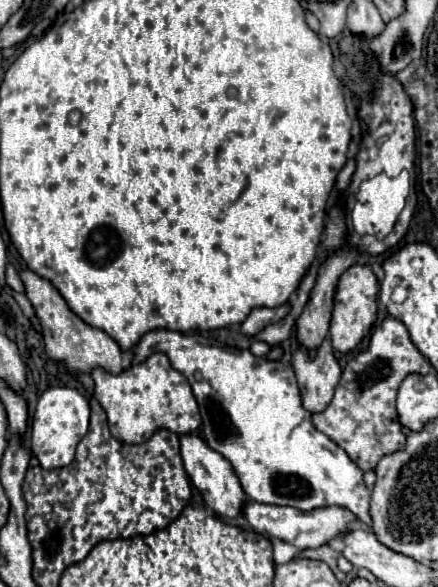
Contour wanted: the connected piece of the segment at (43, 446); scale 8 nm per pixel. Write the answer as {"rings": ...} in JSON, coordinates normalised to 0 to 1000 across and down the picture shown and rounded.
{"rings":[[[126,658],[94,671],[75,719],[71,719],[71,767],[89,790],[107,801],[144,797],[171,780],[171,763],[180,750],[199,739],[203,726],[203,681],[171,661]]]}

